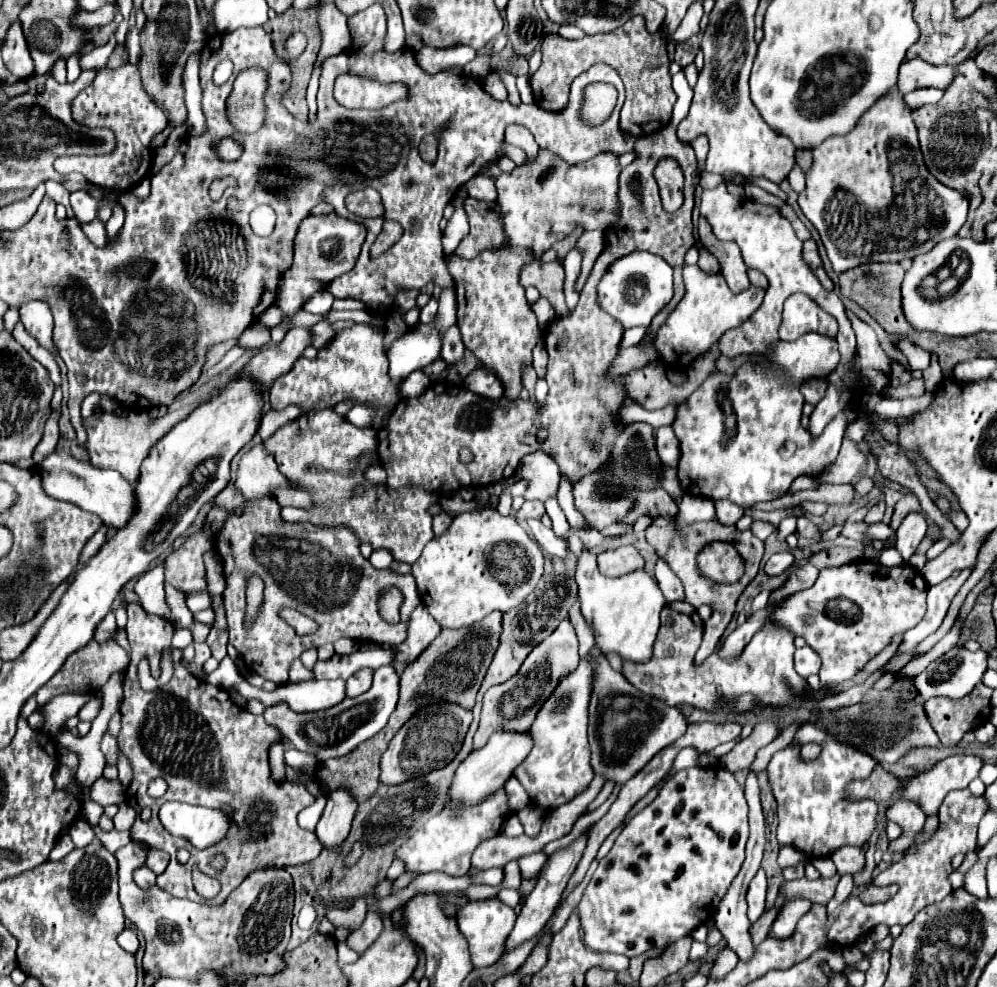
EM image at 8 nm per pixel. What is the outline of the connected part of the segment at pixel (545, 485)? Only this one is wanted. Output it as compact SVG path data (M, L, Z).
M534 451L522 457L520 467L518 467L520 477L528 479L528 491L524 493L524 499L538 499L546 501L558 491L558 465L556 461L550 461L550 457L542 451Z

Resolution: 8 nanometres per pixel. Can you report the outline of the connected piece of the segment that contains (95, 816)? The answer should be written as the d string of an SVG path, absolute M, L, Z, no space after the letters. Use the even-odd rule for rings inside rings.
M89 799L83 803L83 810L91 827L97 826L99 819L104 812L104 808L98 803Z

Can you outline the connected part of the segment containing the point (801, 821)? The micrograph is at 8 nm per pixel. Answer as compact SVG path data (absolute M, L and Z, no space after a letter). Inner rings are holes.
M828 739L822 747L820 757L814 761L800 761L798 751L800 751L800 745L792 743L786 749L780 749L768 763L768 777L770 777L770 783L774 785L774 797L778 801L778 821L780 821L778 823L778 843L782 847L784 845L796 847L810 859L828 857L844 845L864 847L870 841L870 837L874 835L874 831L878 829L878 807L874 801L868 801L868 799L856 801L856 803L846 801L846 785L852 779L868 777L868 773L872 773L874 765L876 765L876 761L870 755L866 755L850 745L844 745L836 739Z

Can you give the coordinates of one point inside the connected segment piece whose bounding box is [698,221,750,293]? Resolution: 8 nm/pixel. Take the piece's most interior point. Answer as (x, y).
(728, 253)

